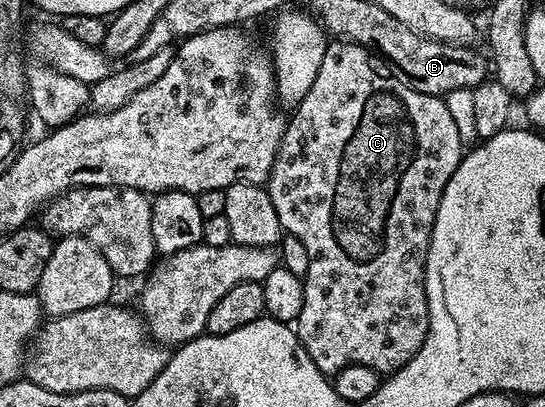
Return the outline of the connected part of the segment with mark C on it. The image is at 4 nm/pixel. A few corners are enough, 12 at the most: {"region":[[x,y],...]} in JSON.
{"region":[[331,40],[268,192],[298,340],[389,375],[464,156],[443,98]]}

